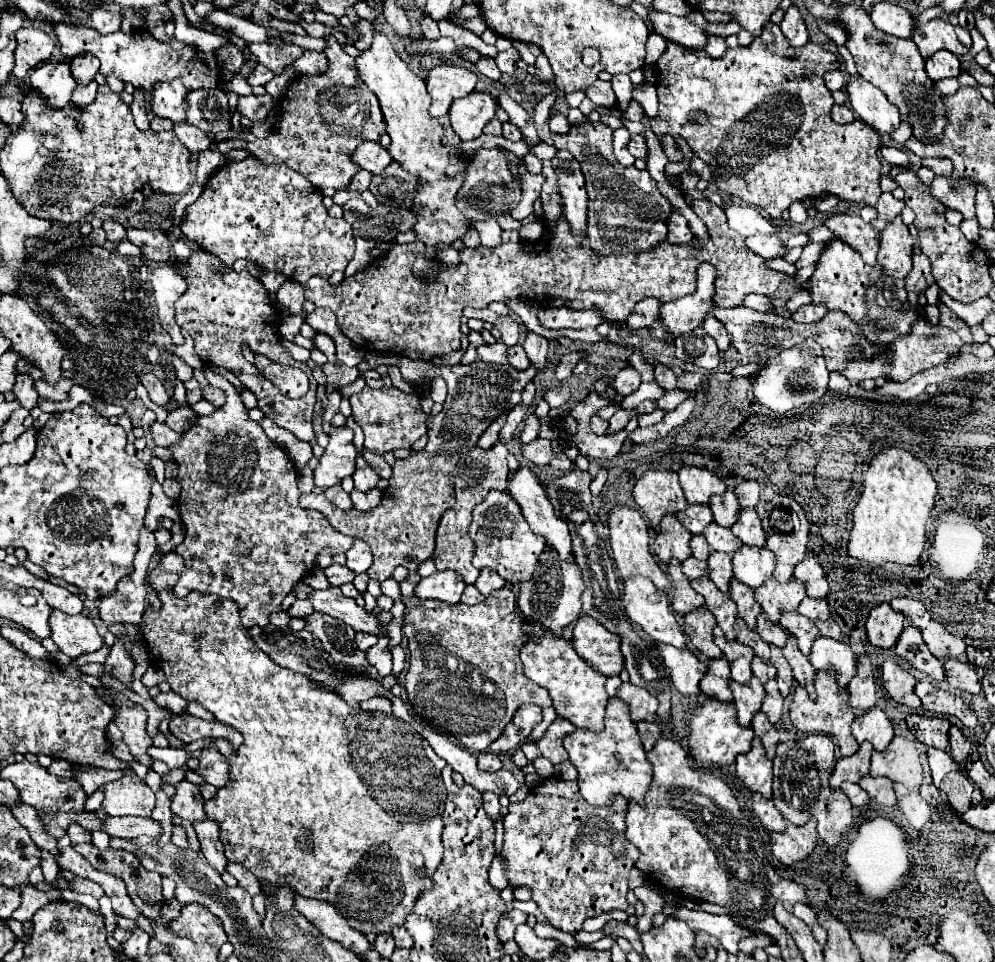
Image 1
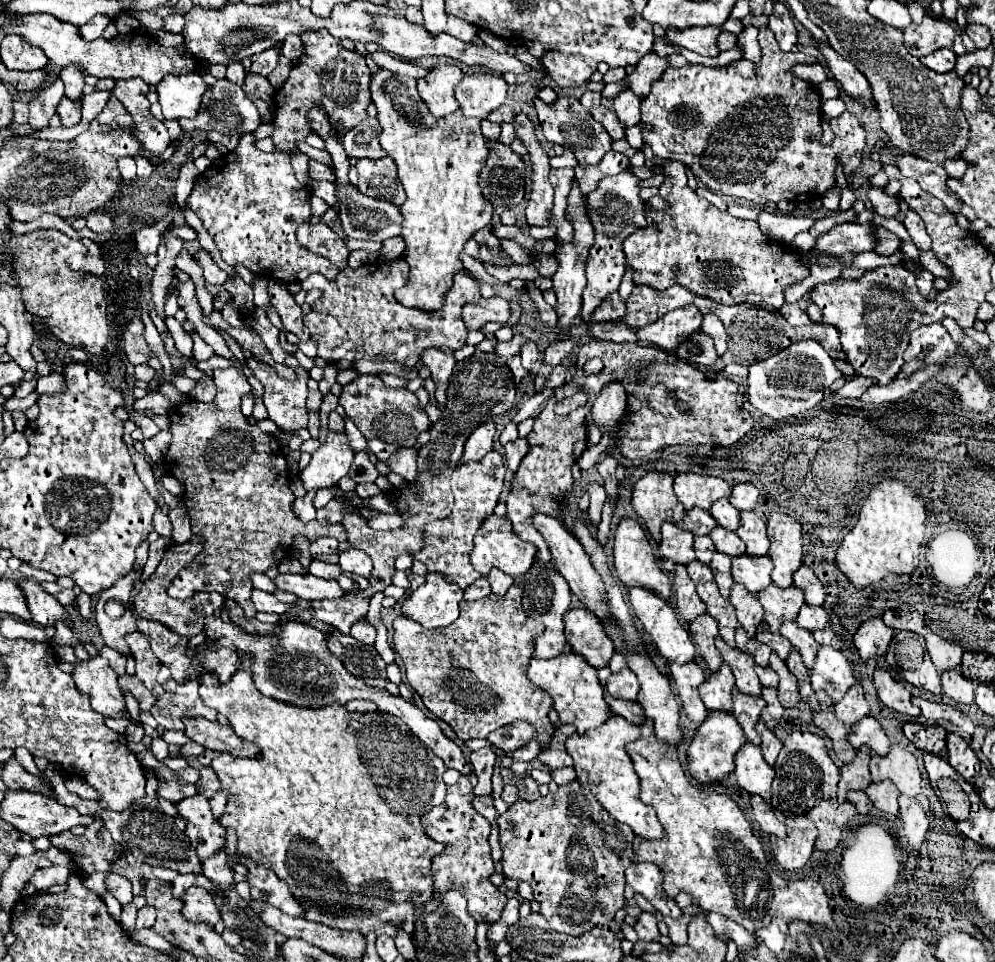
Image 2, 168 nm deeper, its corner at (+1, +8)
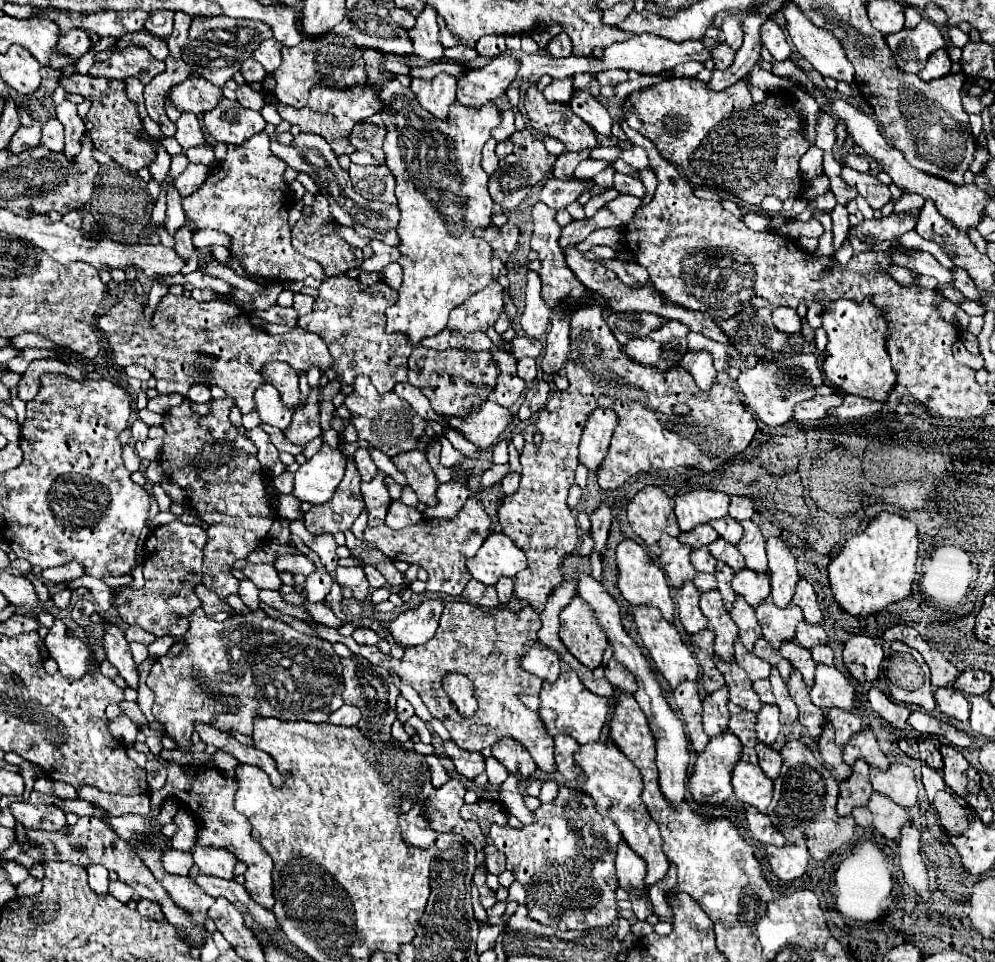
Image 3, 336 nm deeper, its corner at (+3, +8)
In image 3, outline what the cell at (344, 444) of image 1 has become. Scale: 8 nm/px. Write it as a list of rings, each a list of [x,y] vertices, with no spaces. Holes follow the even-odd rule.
[[[322,445],[320,451],[294,473],[292,495],[310,505],[322,505],[330,501],[344,477],[344,467],[346,459],[342,457],[340,449]]]

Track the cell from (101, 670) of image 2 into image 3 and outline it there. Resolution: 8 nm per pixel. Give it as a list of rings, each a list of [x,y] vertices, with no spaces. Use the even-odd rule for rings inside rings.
[[[54,619],[54,625],[50,627],[46,639],[44,639],[50,657],[58,663],[60,673],[64,677],[82,677],[90,669],[90,649],[88,645],[70,635],[66,631],[66,625],[60,619]]]

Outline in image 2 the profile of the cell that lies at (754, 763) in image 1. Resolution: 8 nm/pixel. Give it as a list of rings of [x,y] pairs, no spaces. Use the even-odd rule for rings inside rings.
[[[746,743],[736,753],[736,781],[742,789],[746,789],[752,795],[760,795],[766,801],[770,799],[772,791],[772,779],[774,769],[766,763],[762,755],[762,747],[754,743]]]

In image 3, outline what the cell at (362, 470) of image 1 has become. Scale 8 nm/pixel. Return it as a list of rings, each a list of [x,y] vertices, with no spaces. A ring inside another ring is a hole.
[[[360,447],[356,453],[354,453],[354,461],[358,465],[358,471],[362,475],[362,481],[372,481],[372,477],[376,475],[376,465],[370,457],[370,451],[366,447]]]

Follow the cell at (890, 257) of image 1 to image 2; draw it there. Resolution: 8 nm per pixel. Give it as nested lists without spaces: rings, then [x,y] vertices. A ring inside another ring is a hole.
[[[872,187],[872,189],[868,191],[868,197],[870,197],[872,205],[876,207],[878,215],[882,215],[882,217],[896,217],[896,215],[900,213],[900,207],[898,207],[898,203],[894,201],[894,197],[888,197],[882,189]]]

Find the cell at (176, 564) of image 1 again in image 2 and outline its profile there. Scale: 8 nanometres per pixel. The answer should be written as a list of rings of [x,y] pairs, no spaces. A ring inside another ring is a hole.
[[[192,537],[188,543],[184,545],[170,545],[166,547],[164,551],[164,557],[158,565],[158,569],[154,571],[152,577],[148,577],[140,589],[140,593],[132,599],[134,603],[134,611],[140,615],[140,617],[146,617],[146,619],[154,619],[154,621],[160,621],[168,627],[172,627],[172,631],[180,633],[180,635],[188,635],[188,637],[194,637],[198,633],[204,631],[204,619],[214,615],[216,609],[220,609],[224,605],[224,597],[222,595],[214,595],[214,593],[196,593],[192,599],[186,599],[186,601],[180,601],[180,599],[170,599],[168,597],[168,587],[174,579],[174,575],[178,575],[178,571],[182,567],[186,567],[202,549],[202,539],[200,537]]]

